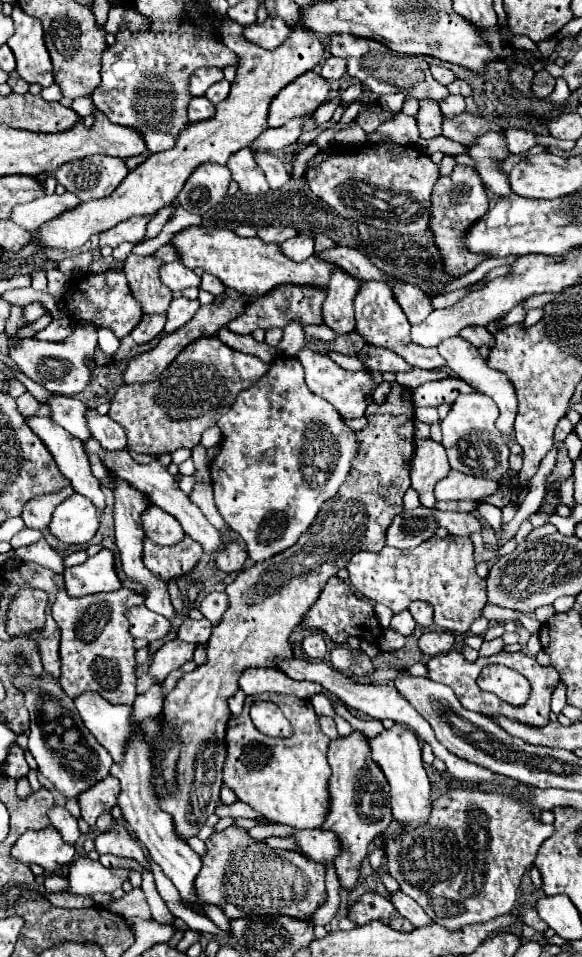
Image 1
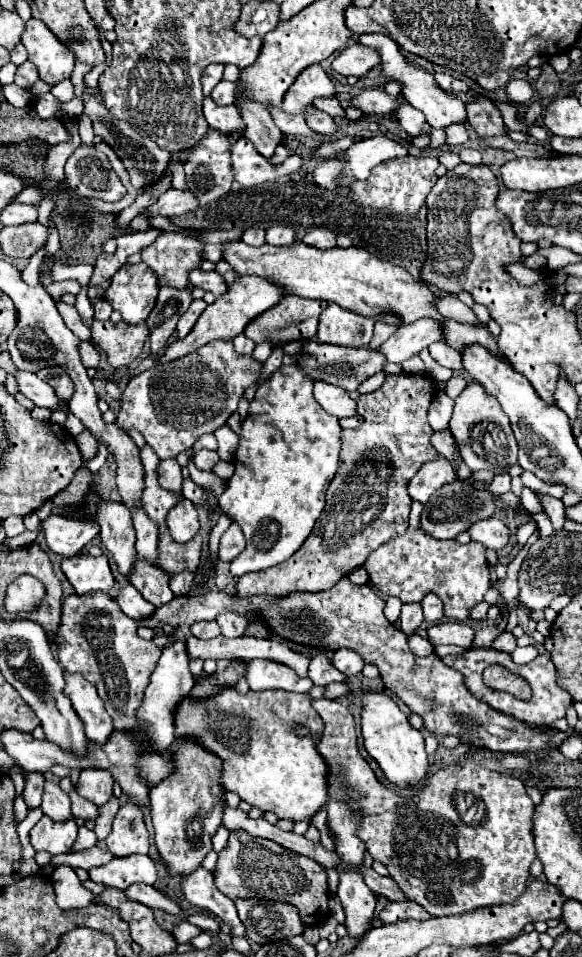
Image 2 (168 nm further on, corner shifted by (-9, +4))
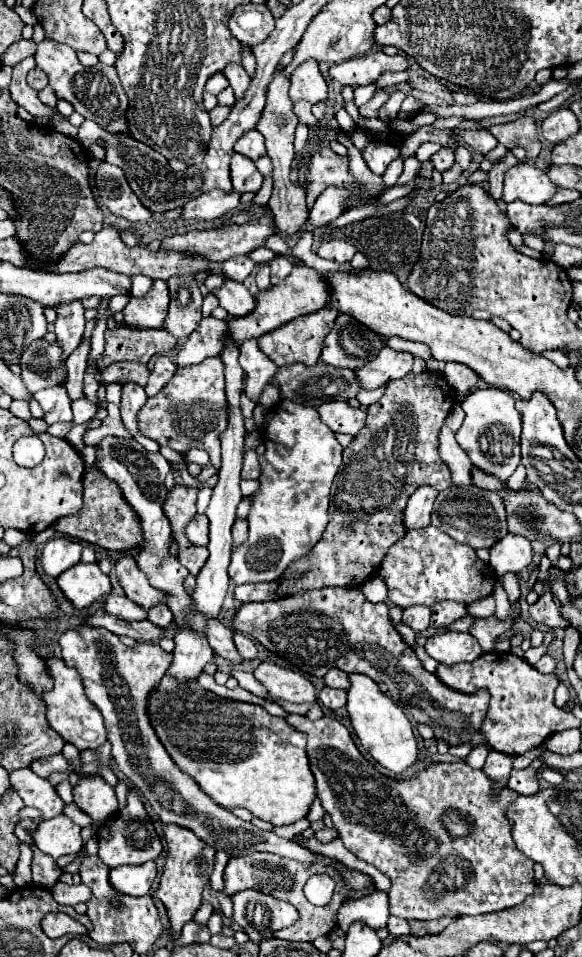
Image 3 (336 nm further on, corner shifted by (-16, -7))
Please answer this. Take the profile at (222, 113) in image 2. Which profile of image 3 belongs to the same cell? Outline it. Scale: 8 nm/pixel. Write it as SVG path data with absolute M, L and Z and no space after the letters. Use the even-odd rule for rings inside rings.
M250 130L250 132L246 132L246 134L236 142L234 150L236 150L238 154L248 156L250 160L258 160L260 156L264 156L264 154L266 154L264 138L260 136L260 132L258 132L258 130Z

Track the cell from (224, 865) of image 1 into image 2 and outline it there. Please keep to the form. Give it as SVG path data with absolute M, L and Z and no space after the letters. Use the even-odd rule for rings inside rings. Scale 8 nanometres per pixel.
M231 833L229 843L219 851L215 867L215 885L221 893L231 897L259 897L267 901L291 903L299 909L301 921L309 927L321 925L327 919L327 873L317 861L301 857L269 839L249 837L249 833Z

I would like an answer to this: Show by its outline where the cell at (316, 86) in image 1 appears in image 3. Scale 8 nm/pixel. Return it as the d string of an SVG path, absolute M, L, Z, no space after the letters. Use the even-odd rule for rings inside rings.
M306 60L304 64L300 64L292 72L290 82L292 82L292 86L290 86L292 102L308 100L310 104L316 104L316 102L326 100L326 96L328 96L328 84L322 78L316 60Z

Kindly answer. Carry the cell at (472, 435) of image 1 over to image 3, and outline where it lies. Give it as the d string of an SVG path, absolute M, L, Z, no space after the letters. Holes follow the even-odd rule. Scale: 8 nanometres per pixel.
M494 386L476 388L462 402L462 410L466 416L456 432L456 440L466 450L472 464L504 482L510 478L510 474L516 470L520 462L522 420L514 404L516 398L506 390L498 390Z

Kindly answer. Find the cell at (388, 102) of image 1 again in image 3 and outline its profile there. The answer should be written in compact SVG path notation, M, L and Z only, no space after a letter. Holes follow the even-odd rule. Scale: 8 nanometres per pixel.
M440 148L440 152L432 156L432 162L434 162L436 170L438 170L440 174L444 174L446 170L450 170L450 168L454 166L454 154L452 154L448 148Z

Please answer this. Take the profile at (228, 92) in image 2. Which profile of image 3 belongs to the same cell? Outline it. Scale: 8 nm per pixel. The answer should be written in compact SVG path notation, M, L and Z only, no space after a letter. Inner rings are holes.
M216 106L214 110L210 110L210 120L212 120L212 126L220 126L230 114L230 106Z

